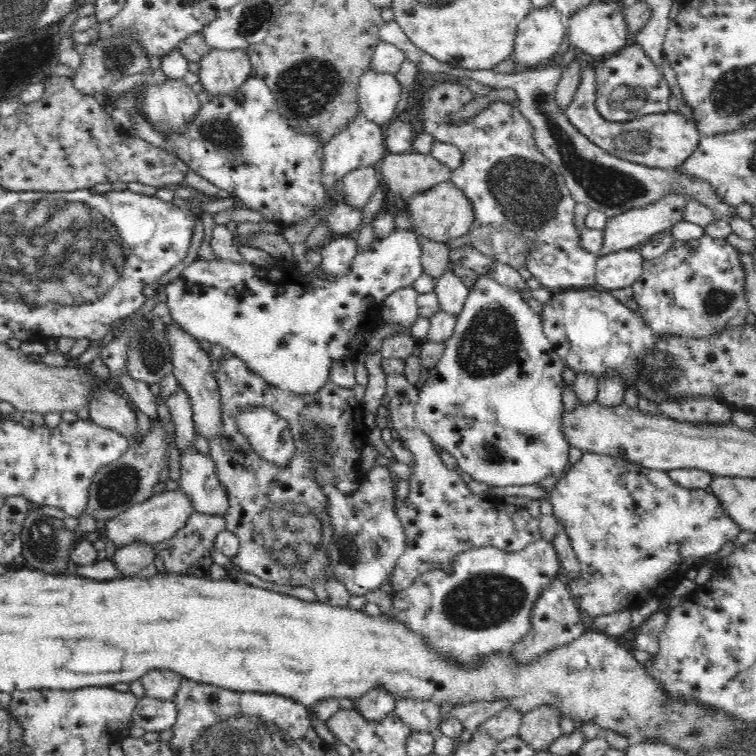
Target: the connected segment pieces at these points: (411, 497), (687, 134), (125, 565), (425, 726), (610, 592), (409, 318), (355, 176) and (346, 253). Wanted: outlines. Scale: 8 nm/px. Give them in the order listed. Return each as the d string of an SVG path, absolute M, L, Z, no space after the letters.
M403 374L387 376L389 427L414 458L414 466L410 466L408 498L395 506L405 532L406 548L389 580L394 591L410 588L422 573L436 568L448 569L457 554L471 548L496 547L504 552L518 552L541 536L538 520L526 507L516 507L499 497L474 494L456 470L447 469L431 438L416 422L418 391Z
M583 67L579 72L578 91L564 111L570 125L592 144L611 156L642 164L649 168L678 169L693 156L702 139L696 123L681 115L678 111L648 114L626 122L605 120L597 110L597 80L594 69Z
M128 544L116 549L112 562L121 576L132 578L151 564L153 558L153 545Z
M397 700L395 714L411 732L427 732L434 738L440 734L444 714L440 708L426 700Z
M583 452L580 460L576 464L570 464L562 473L557 484L548 493L547 498L553 504L554 516L560 518L564 523L564 528L570 537L571 545L580 566L580 576L576 580L571 580L567 588L572 594L572 601L576 602L582 610L593 618L624 610L631 612L652 597L659 601L668 597L676 584L683 580L684 576L687 576L686 572L695 569L696 564L703 558L716 554L726 542L734 540L740 532L737 524L723 511L719 500L708 488L691 489L678 486L666 471L646 468L646 465L636 464L632 460L623 459L622 456L612 456L610 453Z
M407 286L389 294L378 308L378 315L388 324L400 324L409 330L418 320L418 293L413 286Z
M366 166L351 171L342 178L342 196L348 206L363 211L372 200L376 188L380 185L380 174L376 166Z
M355 233L334 234L328 238L318 252L322 255L322 269L326 275L347 273L351 260L357 253L359 243Z

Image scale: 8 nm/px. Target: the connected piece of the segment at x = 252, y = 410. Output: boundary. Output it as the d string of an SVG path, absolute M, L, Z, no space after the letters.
M244 405L233 417L239 434L262 459L280 468L290 464L296 445L285 418L268 405Z

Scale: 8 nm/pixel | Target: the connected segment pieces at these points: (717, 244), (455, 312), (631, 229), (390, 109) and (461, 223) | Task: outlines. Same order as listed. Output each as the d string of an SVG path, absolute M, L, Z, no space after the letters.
M702 236L696 240L673 241L673 245L658 258L645 260L641 275L631 284L633 298L642 317L652 325L654 333L701 337L725 329L743 325L749 313L749 304L743 283L743 268L739 264L739 252L727 238Z
M446 270L435 282L435 293L442 312L449 314L452 318L458 318L467 299L469 291L462 280L449 270Z
M666 194L658 202L645 206L643 209L637 208L636 210L609 217L606 228L603 230L604 240L596 255L601 257L622 249L640 247L642 244L650 242L656 234L666 230L669 231L674 224L682 222L683 208L688 199L690 198L678 196L677 194Z
M368 68L360 76L357 100L363 116L382 128L396 118L402 86L394 73Z
M451 179L440 181L432 186L432 188L415 194L405 204L410 226L417 237L422 237L422 239L438 244L448 244L468 234L470 226L475 221L470 201L459 188L456 188Z

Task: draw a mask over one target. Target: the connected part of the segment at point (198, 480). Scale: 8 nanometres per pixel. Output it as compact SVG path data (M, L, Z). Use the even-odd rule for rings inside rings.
M192 443L180 452L180 486L192 509L204 513L220 513L227 509L226 489L219 481L216 461L202 454Z

